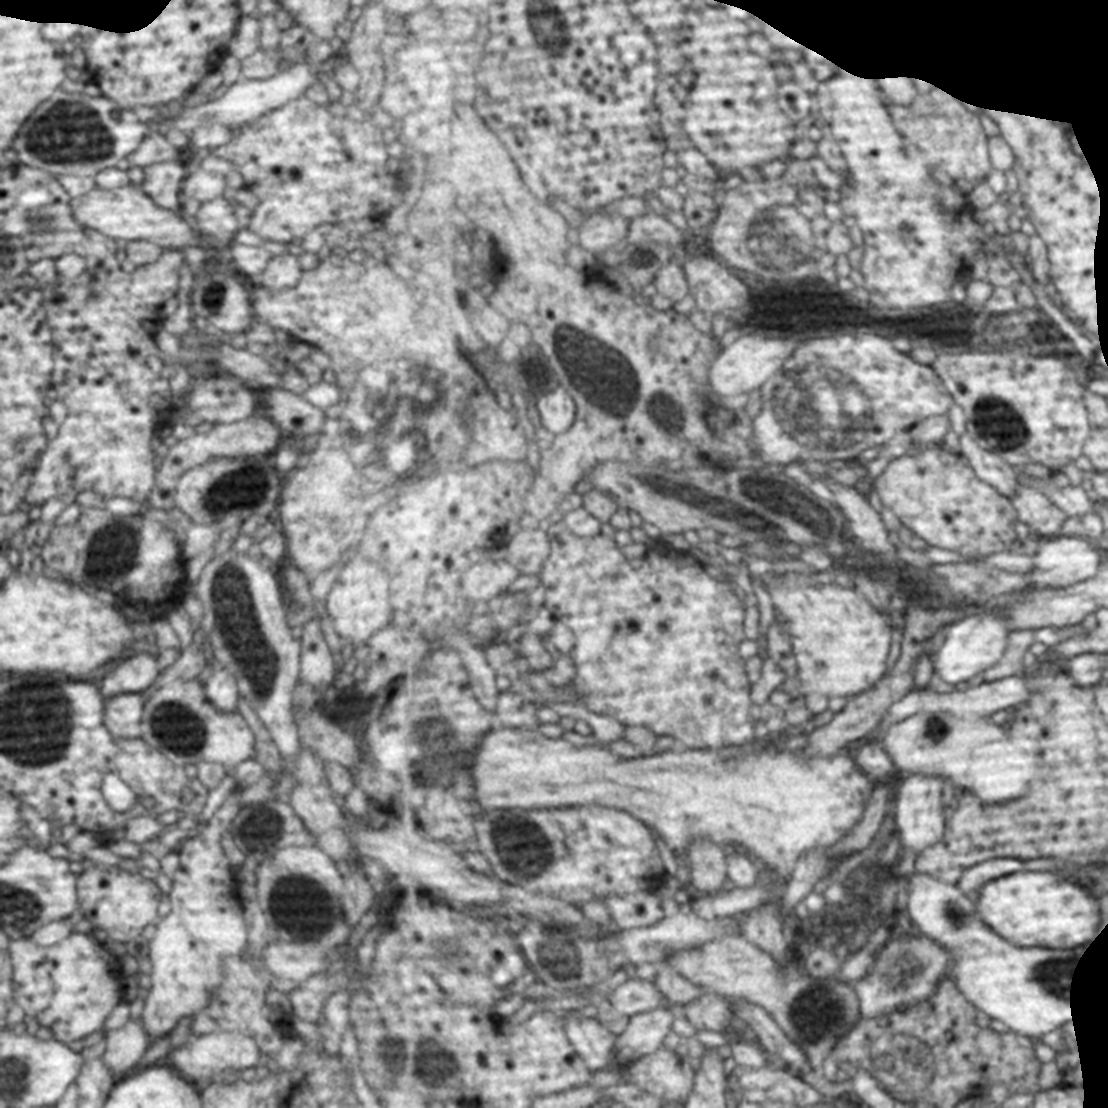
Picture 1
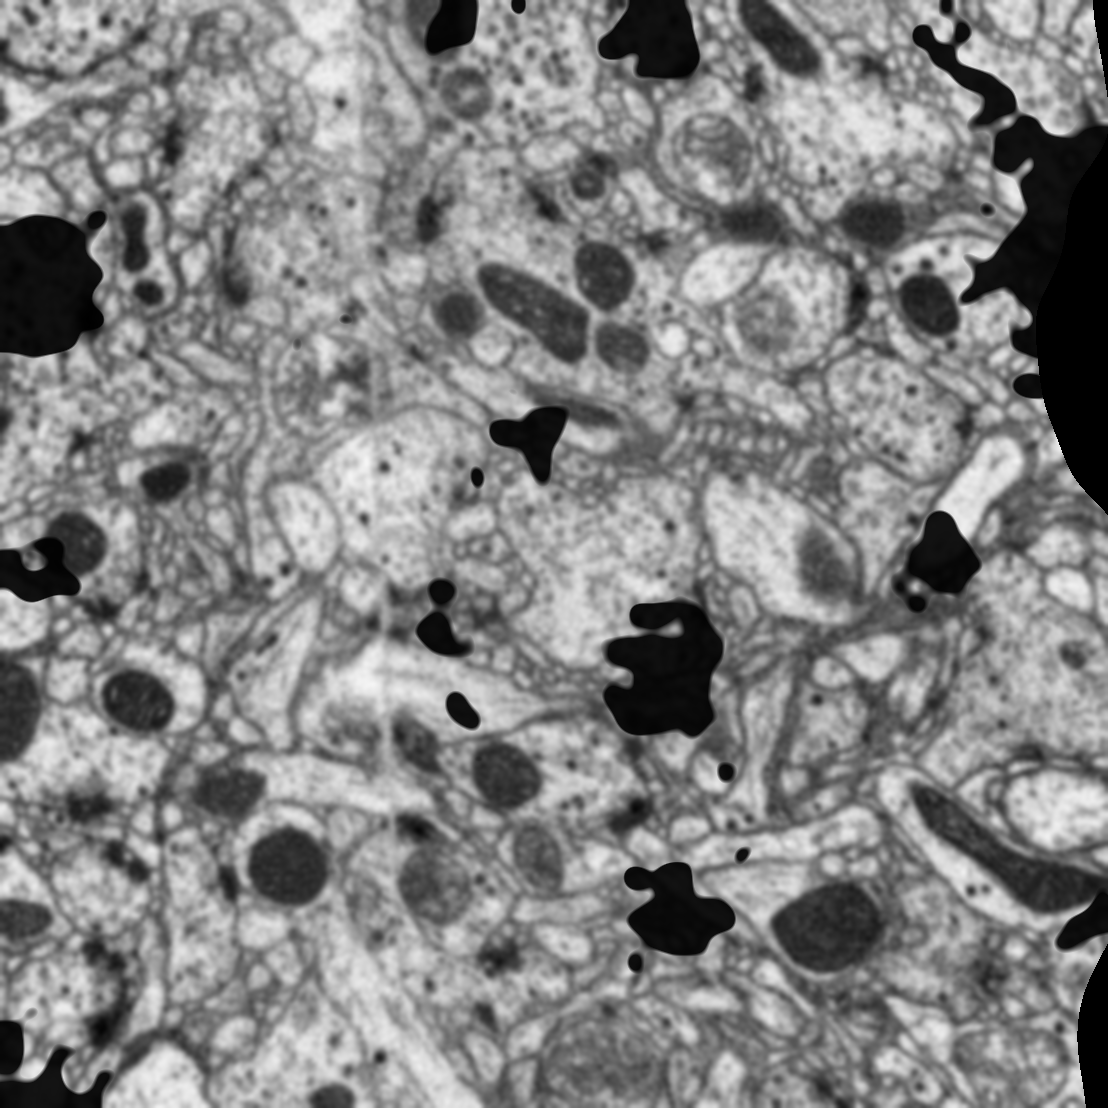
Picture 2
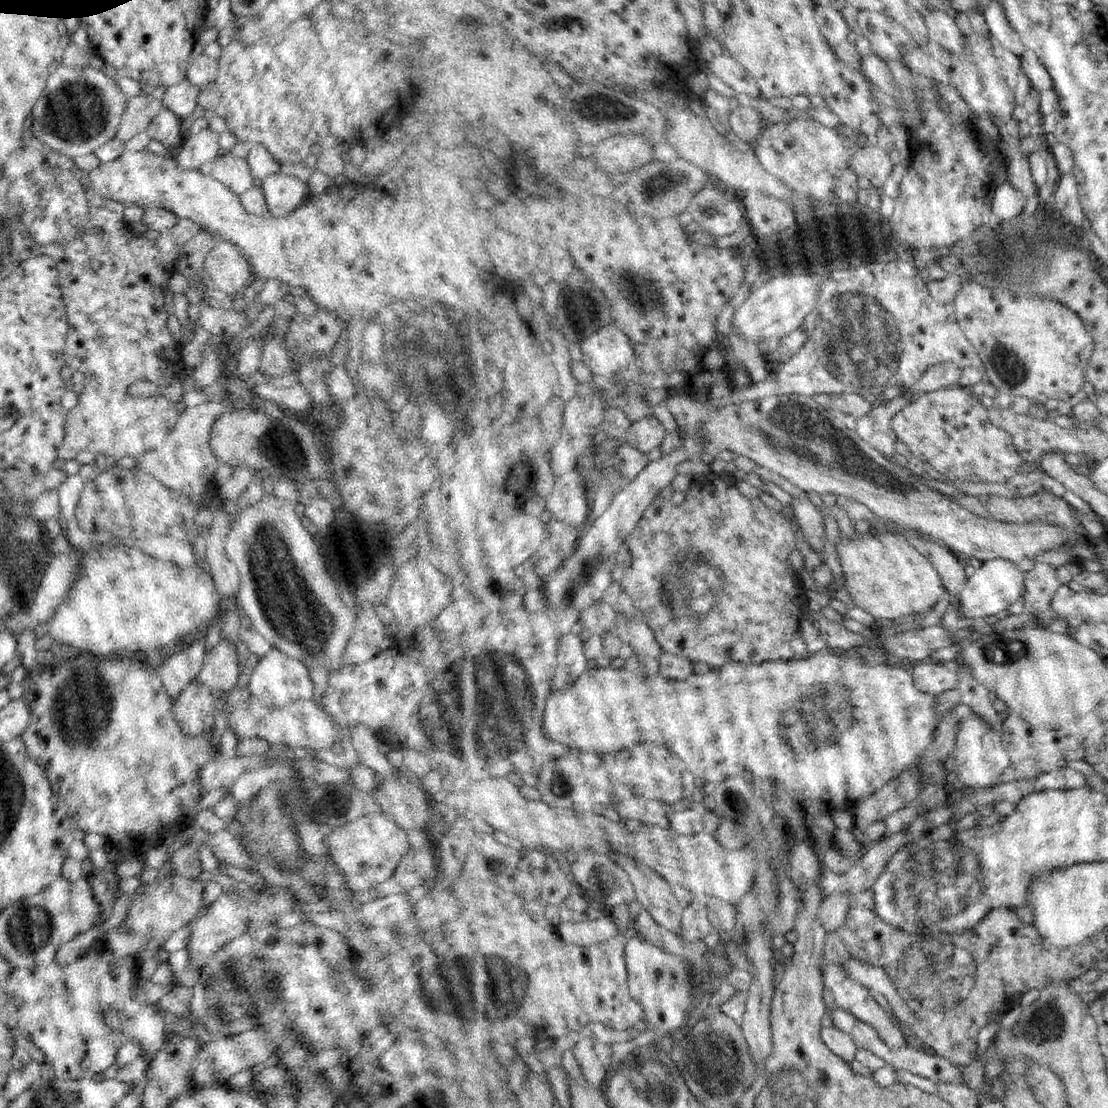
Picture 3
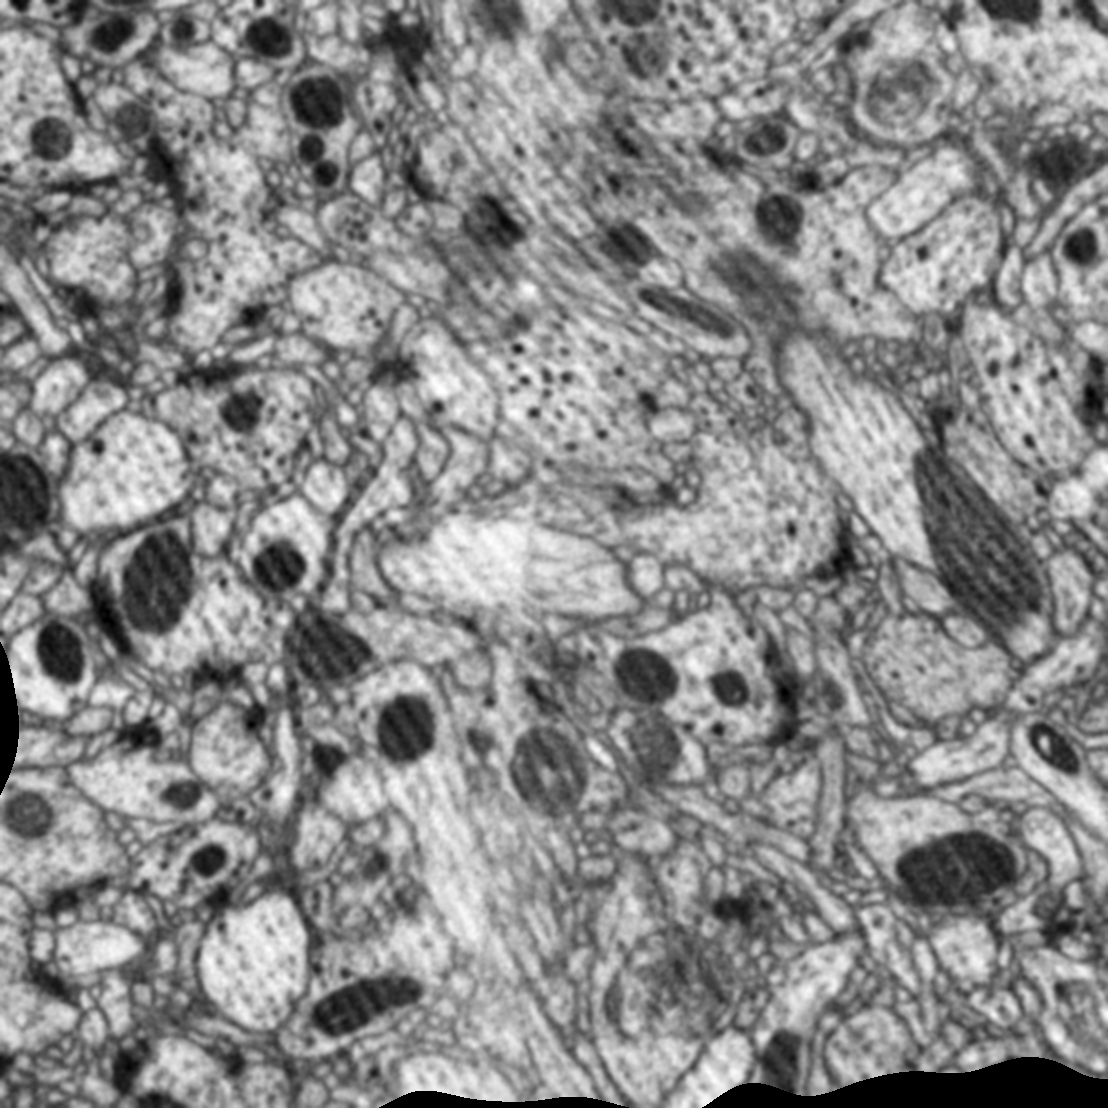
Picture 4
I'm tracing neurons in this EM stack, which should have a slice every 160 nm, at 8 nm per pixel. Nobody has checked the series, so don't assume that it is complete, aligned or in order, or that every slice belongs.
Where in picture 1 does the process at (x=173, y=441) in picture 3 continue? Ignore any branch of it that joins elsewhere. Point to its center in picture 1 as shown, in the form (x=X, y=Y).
(x=257, y=437)

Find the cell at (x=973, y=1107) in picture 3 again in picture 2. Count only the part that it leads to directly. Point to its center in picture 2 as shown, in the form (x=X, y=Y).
(x=926, y=1089)

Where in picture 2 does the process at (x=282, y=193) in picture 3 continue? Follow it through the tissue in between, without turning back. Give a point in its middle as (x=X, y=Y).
(x=194, y=266)

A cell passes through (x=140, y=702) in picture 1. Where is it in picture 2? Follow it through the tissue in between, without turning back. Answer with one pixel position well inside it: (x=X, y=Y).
(x=68, y=680)

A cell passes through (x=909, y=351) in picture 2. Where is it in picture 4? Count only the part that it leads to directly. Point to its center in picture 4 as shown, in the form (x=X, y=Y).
(x=1041, y=286)

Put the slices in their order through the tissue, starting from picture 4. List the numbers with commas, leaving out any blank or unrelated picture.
4, 2, 1, 3

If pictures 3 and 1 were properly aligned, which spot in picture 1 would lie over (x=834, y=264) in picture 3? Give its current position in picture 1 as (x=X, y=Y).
(x=785, y=334)

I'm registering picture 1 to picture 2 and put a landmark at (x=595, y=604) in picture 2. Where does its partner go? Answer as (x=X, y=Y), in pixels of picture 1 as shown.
(x=636, y=666)

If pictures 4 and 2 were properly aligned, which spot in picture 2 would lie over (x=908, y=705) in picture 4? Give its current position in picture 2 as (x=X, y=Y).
(x=767, y=758)

